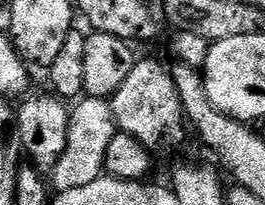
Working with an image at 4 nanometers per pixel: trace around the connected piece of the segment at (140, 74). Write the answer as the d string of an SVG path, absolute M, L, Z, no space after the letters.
M139 59L132 66L132 74L128 74L124 86L116 90L109 106L114 111L117 131L136 138L148 150L155 150L161 144L174 144L186 136L187 129L184 127L180 94L176 94L174 73L158 60Z

